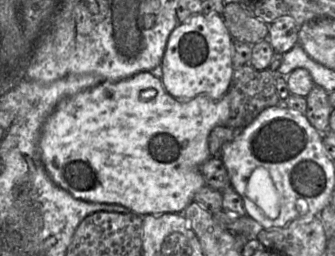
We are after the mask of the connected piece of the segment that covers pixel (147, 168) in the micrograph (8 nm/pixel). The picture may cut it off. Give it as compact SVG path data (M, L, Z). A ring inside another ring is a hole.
M140 72L120 81L102 81L95 87L64 98L43 125L39 142L41 158L51 180L58 187L67 191L77 199L93 203L119 204L140 216L146 216L148 214L183 213L184 209L193 202L195 193L205 186L201 166L210 158L208 150L209 134L213 128L225 126L229 114L230 104L227 93L218 100L213 100L205 95L198 95L191 100L178 100L165 90L160 78L150 72Z

